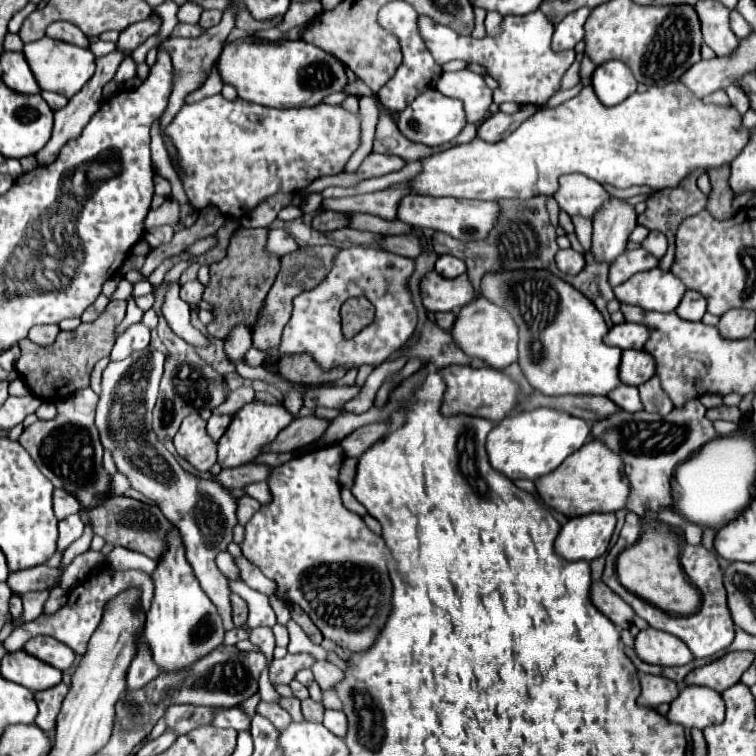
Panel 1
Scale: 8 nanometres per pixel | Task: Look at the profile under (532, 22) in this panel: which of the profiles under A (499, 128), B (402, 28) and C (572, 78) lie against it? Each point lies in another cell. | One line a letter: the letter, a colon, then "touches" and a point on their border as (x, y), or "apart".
A: touches (530, 104)
B: touches (425, 42)
C: touches (563, 75)

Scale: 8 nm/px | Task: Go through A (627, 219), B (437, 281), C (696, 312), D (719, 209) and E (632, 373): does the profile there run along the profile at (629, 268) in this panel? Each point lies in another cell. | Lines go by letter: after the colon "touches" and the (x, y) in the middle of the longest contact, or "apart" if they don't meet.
A: touches (617, 257)
B: apart
C: apart
D: apart
E: apart

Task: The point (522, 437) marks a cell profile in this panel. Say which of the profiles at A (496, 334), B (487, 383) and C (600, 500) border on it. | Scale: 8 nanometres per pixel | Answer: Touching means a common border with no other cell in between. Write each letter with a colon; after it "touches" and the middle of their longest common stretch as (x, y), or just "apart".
A: apart
B: touches (507, 415)
C: touches (564, 461)

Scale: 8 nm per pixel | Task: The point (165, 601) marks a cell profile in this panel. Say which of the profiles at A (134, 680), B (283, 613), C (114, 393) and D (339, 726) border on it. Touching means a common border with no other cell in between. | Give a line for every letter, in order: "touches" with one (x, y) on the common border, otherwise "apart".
A: touches (152, 659)
B: apart
C: touches (197, 579)
D: apart

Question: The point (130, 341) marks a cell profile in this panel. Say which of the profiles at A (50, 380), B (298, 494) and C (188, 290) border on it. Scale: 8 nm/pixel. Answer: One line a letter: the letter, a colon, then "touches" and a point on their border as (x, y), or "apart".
A: touches (111, 348)
B: apart
C: apart

